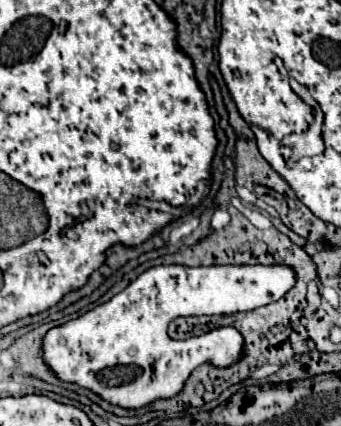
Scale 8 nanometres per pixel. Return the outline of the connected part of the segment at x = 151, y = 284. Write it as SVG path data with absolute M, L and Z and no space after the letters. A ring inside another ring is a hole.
M160 265L144 271L136 281L132 281L122 293L114 295L108 303L88 311L86 315L54 327L44 337L44 361L62 381L76 383L80 387L92 389L102 399L126 407L140 409L156 399L168 399L184 387L184 381L202 363L212 363L214 367L232 367L242 359L244 337L234 327L218 327L200 337L190 337L186 341L174 341L168 337L166 327L179 315L202 316L232 314L238 311L252 311L256 307L278 301L296 283L296 273L290 265L214 265L214 267L184 267L184 265ZM192 357L194 367L188 367Z

